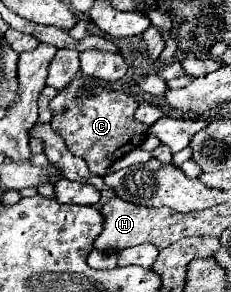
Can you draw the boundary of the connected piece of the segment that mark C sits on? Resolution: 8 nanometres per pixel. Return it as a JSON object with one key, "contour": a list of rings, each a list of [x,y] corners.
{"contour":[[[78,74],[64,90],[56,94],[56,98],[50,100],[50,124],[66,140],[68,150],[86,160],[92,174],[104,176],[106,168],[114,160],[140,146],[148,134],[148,126],[134,118],[136,108],[138,102],[132,96],[108,88],[108,84],[96,82],[96,78],[82,78],[82,74]]]}

